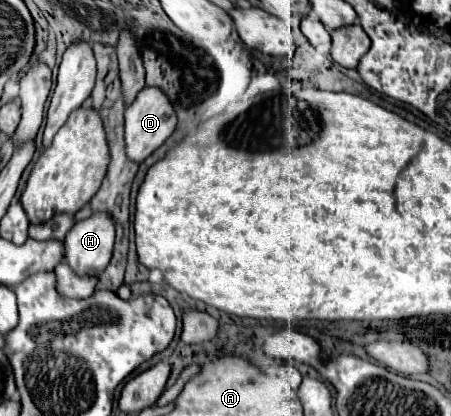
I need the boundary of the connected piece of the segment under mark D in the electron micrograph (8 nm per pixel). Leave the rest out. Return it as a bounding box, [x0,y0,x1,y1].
[126,86,176,162]

